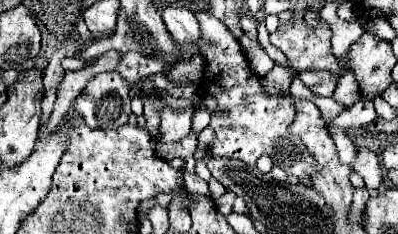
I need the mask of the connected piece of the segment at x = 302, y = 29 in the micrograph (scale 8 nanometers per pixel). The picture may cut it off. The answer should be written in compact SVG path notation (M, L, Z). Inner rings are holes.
M297 19L291 23L281 21L279 29L275 33L271 33L271 43L285 53L285 57L289 59L291 67L297 73L301 73L305 69L315 69L315 71L331 71L331 73L339 75L337 57L331 53L331 27L323 19L319 19L317 27L311 27L303 19Z

